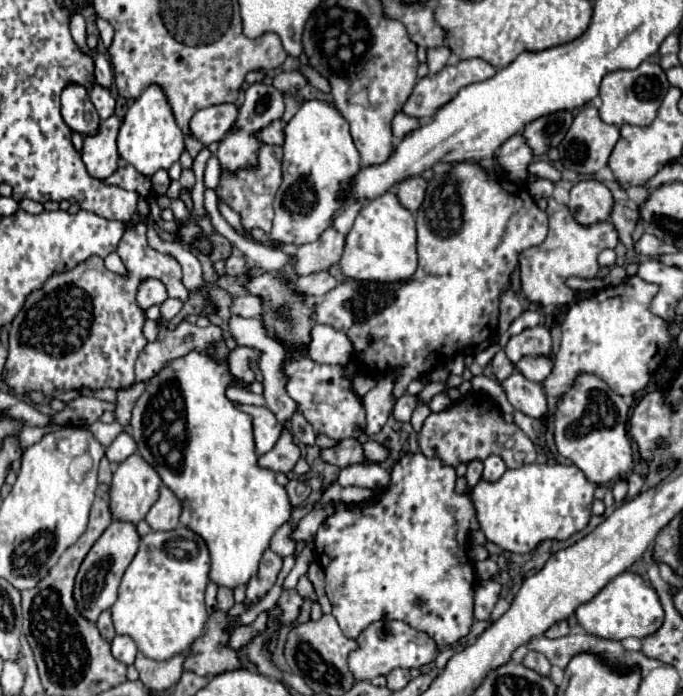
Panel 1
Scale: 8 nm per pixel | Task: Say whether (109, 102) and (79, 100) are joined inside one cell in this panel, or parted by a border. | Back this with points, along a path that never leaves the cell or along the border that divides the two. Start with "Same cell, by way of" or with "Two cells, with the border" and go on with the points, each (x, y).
Two cells, with the border (88, 90), (91, 103), (93, 103), (93, 105), (95, 106), (95, 109), (97, 110), (97, 113), (99, 114), (99, 117), (102, 120)

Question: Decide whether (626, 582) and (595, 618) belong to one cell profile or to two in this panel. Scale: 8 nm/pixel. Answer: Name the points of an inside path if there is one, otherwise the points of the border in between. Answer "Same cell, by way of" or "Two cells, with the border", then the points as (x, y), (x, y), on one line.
Same cell, by way of (616, 604), (609, 619)

